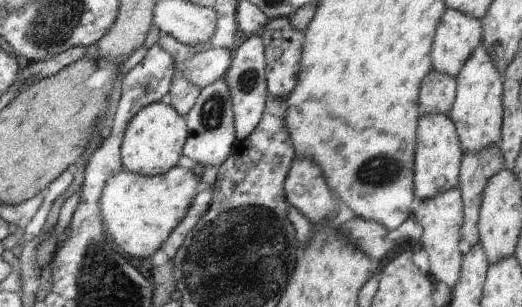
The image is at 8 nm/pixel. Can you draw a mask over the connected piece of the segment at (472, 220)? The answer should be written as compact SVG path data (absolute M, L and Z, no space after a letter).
M498 144L475 154L465 153L461 165L459 188L463 193L465 207L463 240L467 241L471 247L481 243L479 221L485 189L492 177L504 169L506 169L505 157Z

